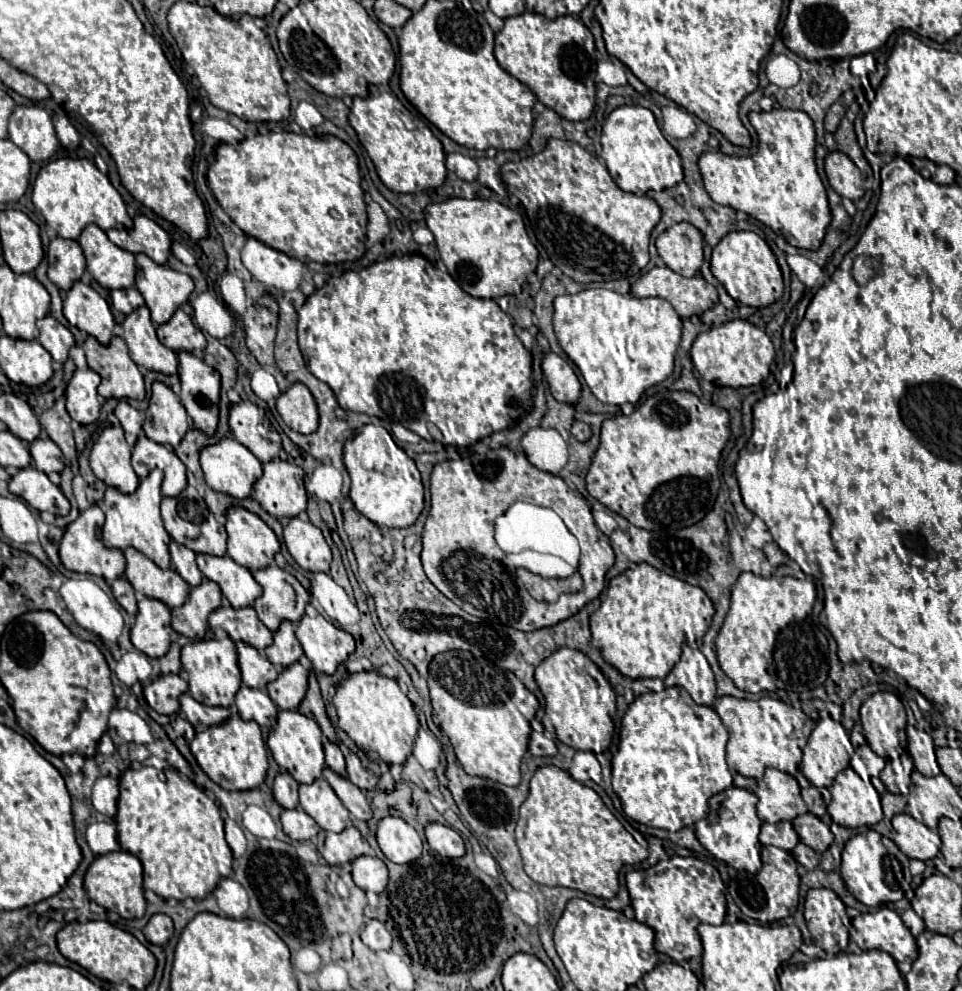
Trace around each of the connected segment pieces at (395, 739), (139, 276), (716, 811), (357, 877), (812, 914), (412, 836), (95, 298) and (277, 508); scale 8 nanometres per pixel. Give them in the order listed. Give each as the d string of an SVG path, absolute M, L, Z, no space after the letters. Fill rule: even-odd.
M380 671L350 673L334 693L334 707L338 713L338 727L370 757L376 757L388 765L402 765L412 753L412 743L418 731L418 717L412 701L402 693L396 679L382 675Z
M144 253L136 255L136 269L134 287L142 293L156 325L166 323L194 291L194 281L190 275L178 273L168 265L158 265Z
M730 787L730 789L722 791L722 793L714 795L714 799L710 799L710 815L708 815L708 819L696 823L698 841L716 859L732 865L738 871L748 871L748 873L758 873L762 869L762 861L760 861L762 845L758 841L762 821L758 819L756 803L758 803L758 797L752 791Z
M362 855L352 861L352 879L360 889L380 893L388 883L388 869L376 855Z
M810 889L804 903L804 917L806 925L812 933L812 939L818 947L822 947L826 953L836 955L842 953L848 947L848 933L850 933L850 919L846 915L846 905L840 901L840 897L832 889Z
M396 815L378 821L376 839L384 855L394 863L410 863L422 853L422 839L416 829Z
M76 281L64 297L64 315L70 325L86 331L96 337L100 343L108 343L112 339L114 317L104 297L90 285Z
M284 459L264 463L264 473L254 483L252 497L276 519L296 517L306 509L308 501L302 467Z

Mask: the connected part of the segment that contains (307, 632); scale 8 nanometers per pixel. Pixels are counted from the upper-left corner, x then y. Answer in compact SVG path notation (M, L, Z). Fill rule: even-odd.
M304 615L296 623L296 637L304 647L312 667L322 673L334 673L336 667L354 651L354 639L322 615Z

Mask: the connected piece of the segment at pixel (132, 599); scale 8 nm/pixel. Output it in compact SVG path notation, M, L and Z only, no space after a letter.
M118 577L110 583L112 587L112 593L116 597L116 601L128 611L128 615L136 615L136 593L134 593L134 587L124 579L124 577Z

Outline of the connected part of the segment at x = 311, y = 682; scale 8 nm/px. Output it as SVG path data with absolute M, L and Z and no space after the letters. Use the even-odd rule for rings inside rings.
M310 671L310 679L308 679L308 691L306 691L306 697L302 699L298 711L302 711L304 715L310 715L322 729L322 733L338 743L338 737L336 737L336 731L326 715L326 709L324 709L324 701L322 701L322 695L320 695L320 687L318 687L318 681L316 681L316 673Z

